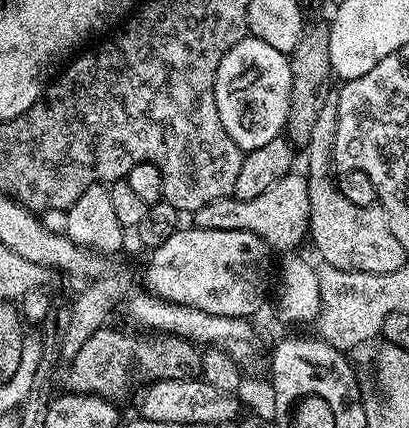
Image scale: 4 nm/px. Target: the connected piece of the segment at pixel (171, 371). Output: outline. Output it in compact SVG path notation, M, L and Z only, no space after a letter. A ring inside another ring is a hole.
M103 328L95 330L92 336L84 343L74 359L68 363L70 369L69 389L76 394L95 394L101 398L119 400L129 392L133 386L141 387L162 380L186 380L197 379L202 373L203 351L197 345L183 338L177 338L175 334L159 334L150 332L146 334L125 334L122 330L110 330Z

